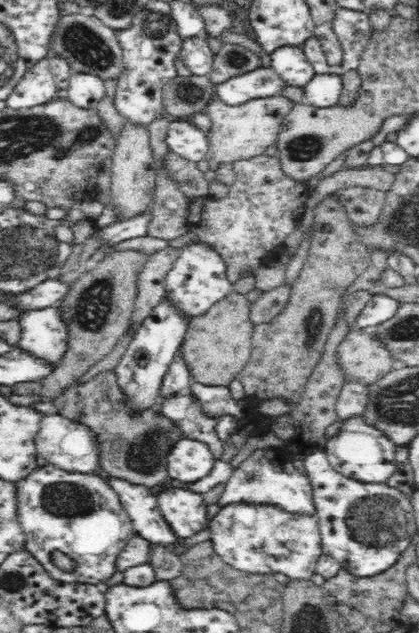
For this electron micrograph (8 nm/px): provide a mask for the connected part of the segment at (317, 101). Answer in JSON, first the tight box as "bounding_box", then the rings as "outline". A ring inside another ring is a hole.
{"bounding_box":[303,74,343,108],"outline":[[[317,74],[304,87],[303,102],[317,108],[338,104],[343,92],[343,77],[338,74]]]}

